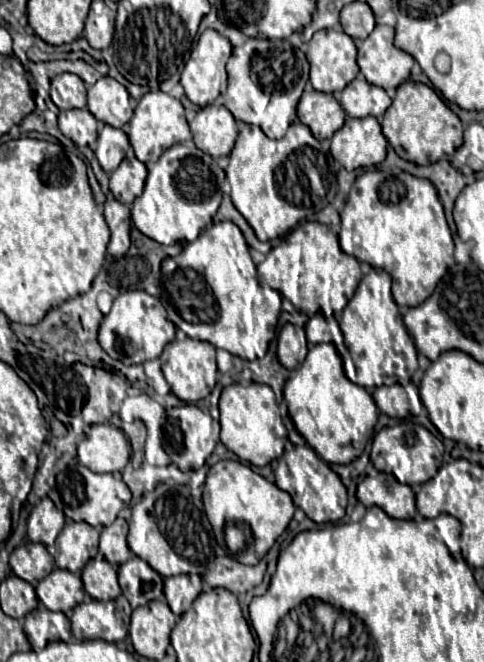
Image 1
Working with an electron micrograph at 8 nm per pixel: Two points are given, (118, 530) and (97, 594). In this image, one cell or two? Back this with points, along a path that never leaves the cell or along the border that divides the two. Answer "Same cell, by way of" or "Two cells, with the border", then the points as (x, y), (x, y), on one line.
Two cells, with the border (99, 553), (101, 553), (101, 555), (103, 555), (103, 557), (106, 558), (106, 560), (113, 567), (116, 568)

